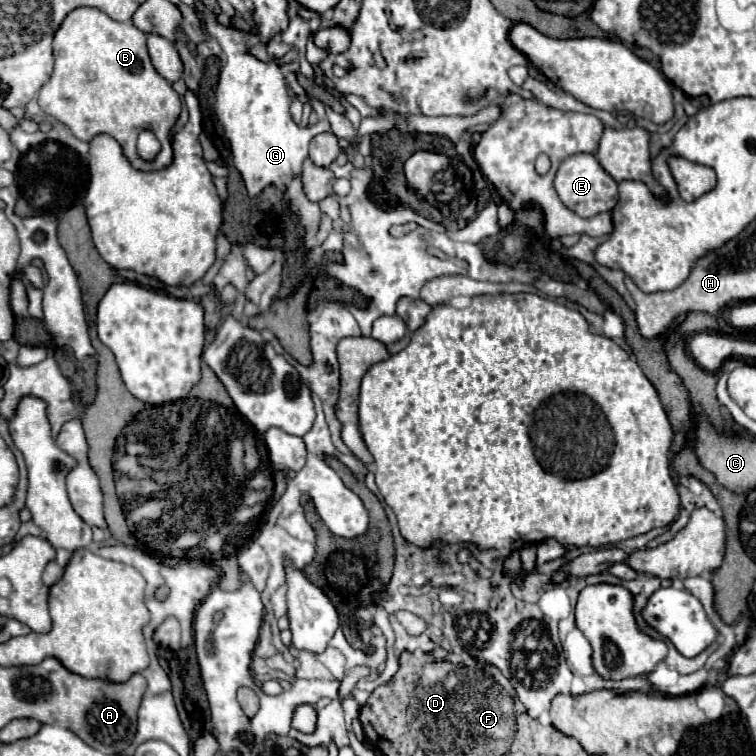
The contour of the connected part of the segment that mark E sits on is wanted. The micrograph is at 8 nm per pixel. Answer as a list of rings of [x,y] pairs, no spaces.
[[[577,153],[567,157],[555,175],[555,191],[559,199],[577,215],[593,217],[603,211],[611,211],[617,203],[617,183],[615,179],[599,165],[597,157],[591,153]]]

